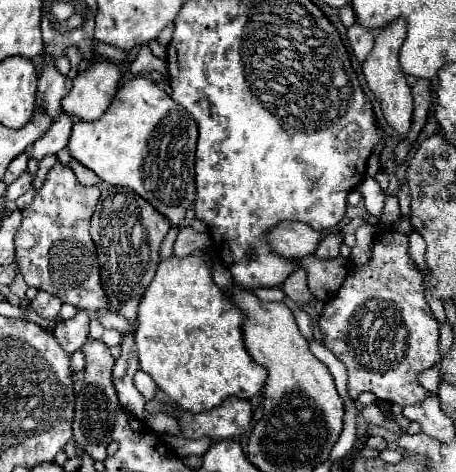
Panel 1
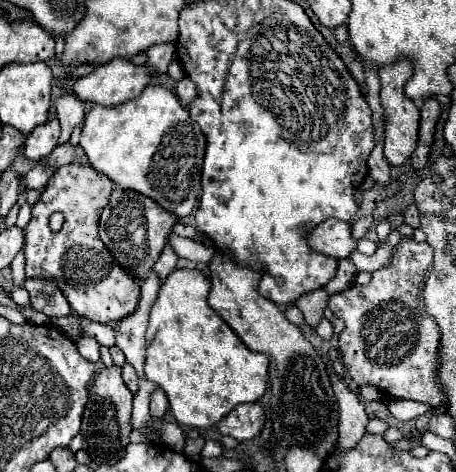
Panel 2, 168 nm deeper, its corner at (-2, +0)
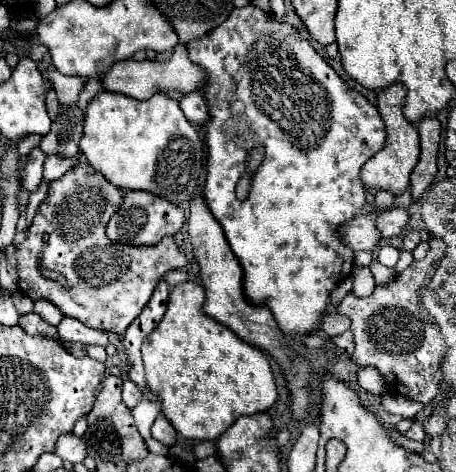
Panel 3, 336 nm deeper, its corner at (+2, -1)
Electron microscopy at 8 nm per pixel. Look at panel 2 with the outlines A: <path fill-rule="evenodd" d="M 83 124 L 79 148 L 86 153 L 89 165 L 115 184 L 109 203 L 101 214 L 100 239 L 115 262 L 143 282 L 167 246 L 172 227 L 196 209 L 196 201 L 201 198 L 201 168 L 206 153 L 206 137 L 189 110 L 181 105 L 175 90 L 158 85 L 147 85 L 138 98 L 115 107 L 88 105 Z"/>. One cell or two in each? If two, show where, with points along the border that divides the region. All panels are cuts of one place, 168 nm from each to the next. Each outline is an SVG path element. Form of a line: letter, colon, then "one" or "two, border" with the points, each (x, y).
A: two, border (115, 186), (128, 188), (149, 196), (166, 210), (173, 212), (178, 220)

